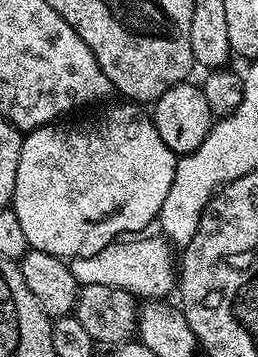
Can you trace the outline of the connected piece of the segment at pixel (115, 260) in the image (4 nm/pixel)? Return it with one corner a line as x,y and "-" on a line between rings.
161,236
157,237
134,237
131,239
119,239
111,243
98,253
90,257
76,258
69,262
70,271
79,283
79,286
108,285
110,288
125,289
141,300
163,300
168,293
175,290
176,273
174,270
174,255
172,259
171,246

